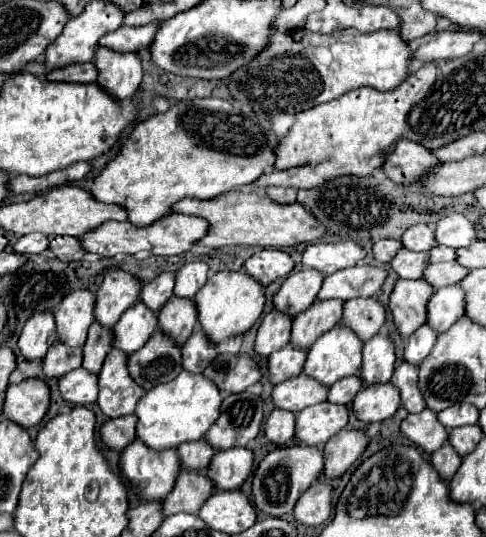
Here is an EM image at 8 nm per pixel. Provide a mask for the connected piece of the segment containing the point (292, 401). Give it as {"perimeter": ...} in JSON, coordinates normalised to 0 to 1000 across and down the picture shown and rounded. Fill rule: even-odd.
{"perimeter":[[[626,695],[568,717],[564,732],[560,732],[568,758],[593,762],[605,769],[621,765],[626,758],[663,750],[663,747],[671,747],[671,739],[675,739],[675,721],[658,717],[658,709],[650,709]]]}

